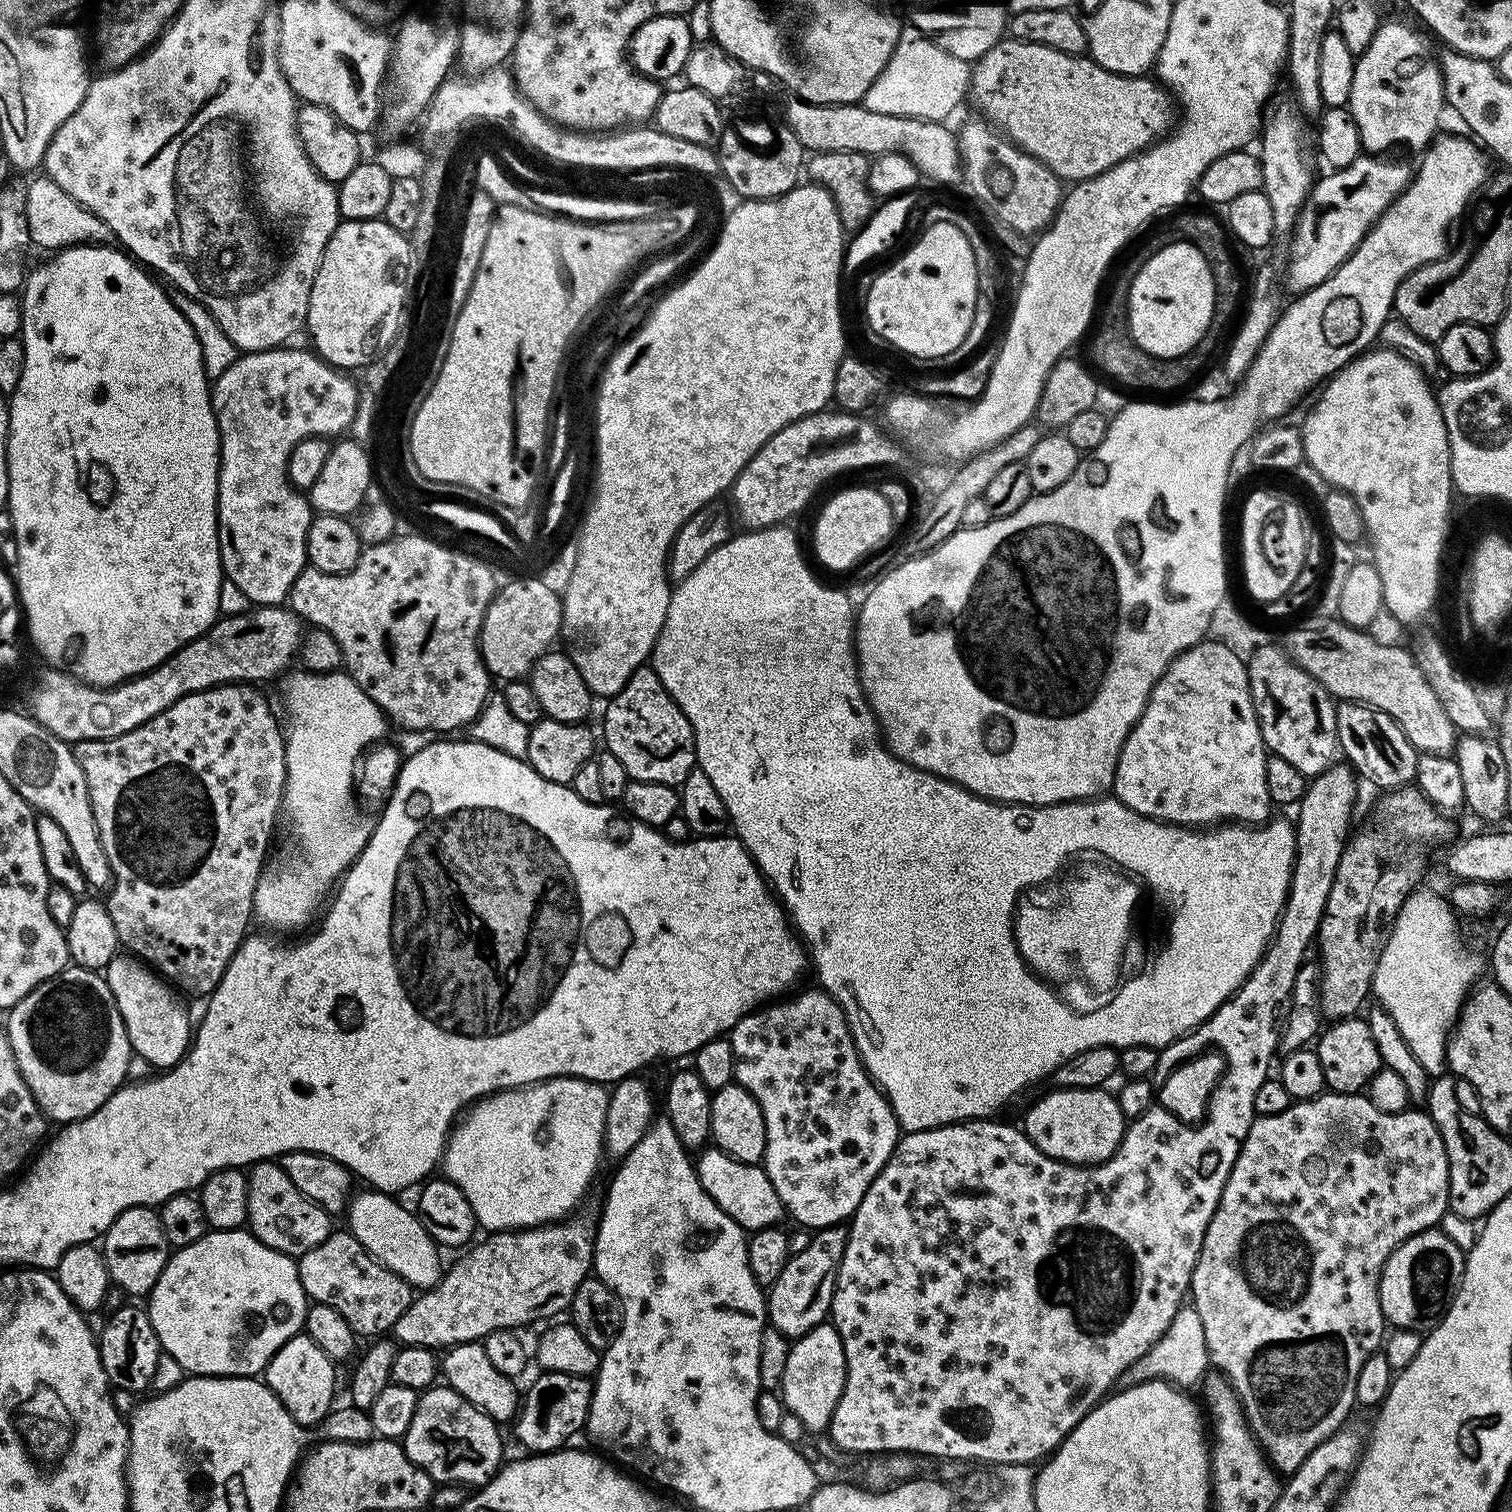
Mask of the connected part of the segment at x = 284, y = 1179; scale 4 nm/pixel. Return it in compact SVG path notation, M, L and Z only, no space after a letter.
M261 1160L251 1165L248 1177L247 1227L253 1236L282 1254L299 1258L306 1250L314 1250L334 1231L333 1217L321 1204L316 1204L289 1178L279 1163Z

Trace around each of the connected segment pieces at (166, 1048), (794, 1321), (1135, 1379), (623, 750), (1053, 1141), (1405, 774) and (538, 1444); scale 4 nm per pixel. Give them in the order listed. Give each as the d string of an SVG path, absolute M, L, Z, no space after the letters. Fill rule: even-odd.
M128 954L121 955L106 969L108 985L112 987L116 1005L124 1019L133 1053L151 1067L153 1064L156 1070L175 1068L190 1047L194 1024L188 1021L188 1012L179 1000L181 997L167 983L162 982L155 971L140 972L140 968L142 964L139 959Z
M844 1226L819 1229L813 1235L810 1246L801 1252L793 1252L786 1262L786 1270L778 1274L778 1278L767 1289L766 1303L768 1306L767 1323L777 1328L783 1336L797 1338L804 1336L808 1331L814 1330L820 1324L829 1319L832 1310L832 1299L836 1289L836 1275L842 1262L842 1254L846 1254L846 1242L848 1241L848 1229Z
M1182 1306L1175 1312L1174 1321L1170 1322L1165 1334L1151 1347L1150 1351L1138 1358L1122 1371L1113 1384L1113 1391L1121 1392L1136 1385L1144 1384L1147 1380L1166 1380L1181 1389L1189 1389L1204 1378L1210 1366L1206 1336L1202 1318L1191 1306Z
M645 666L639 668L635 674L626 682L624 687L618 695L611 697L607 701L608 709L604 712L604 740L607 751L614 754L614 758L618 758L618 762L622 762L622 766L626 766L626 774L634 780L645 780L646 782L662 782L663 784L670 784L679 786L683 784L684 779L689 776L692 769L697 767L696 763L696 736L692 733L690 722L686 718L686 714L678 706L678 702L670 695L664 683L660 680L660 675L657 674L655 667Z
M1060 1086L1048 1092L1024 1116L1022 1131L1032 1145L1051 1160L1091 1166L1115 1156L1124 1140L1126 1117L1119 1099L1100 1088Z
M1337 703L1336 739L1343 759L1361 781L1369 780L1379 790L1407 788L1415 781L1418 751L1390 714L1366 703Z
M541 1371L540 1377L523 1393L514 1421L520 1444L532 1454L555 1452L567 1445L575 1432L583 1433L588 1423L593 1381L586 1376Z

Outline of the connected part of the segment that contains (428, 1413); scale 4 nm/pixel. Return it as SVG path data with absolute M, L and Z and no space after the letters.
M433 1386L431 1388L423 1389L423 1391L417 1395L414 1418L410 1418L410 1426L402 1438L402 1443L404 1445L404 1452L410 1458L410 1462L414 1462L414 1466L416 1468L426 1470L426 1474L430 1474L430 1478L437 1485L462 1484L465 1486L483 1486L487 1484L488 1481L491 1480L502 1467L502 1459L500 1460L500 1455L503 1454L504 1448L500 1445L500 1432L496 1428L499 1428L497 1421L490 1419L485 1412L478 1410L470 1402L466 1402L466 1398L462 1398L462 1394L458 1394L454 1389L447 1386Z

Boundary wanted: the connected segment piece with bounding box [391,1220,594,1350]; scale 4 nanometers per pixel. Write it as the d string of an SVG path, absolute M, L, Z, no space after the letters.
M576 1220L573 1224L568 1223L549 1222L523 1230L493 1232L487 1237L489 1240L469 1247L463 1253L465 1256L452 1269L448 1268L436 1285L421 1291L413 1299L406 1314L402 1314L398 1322L394 1322L391 1335L397 1345L447 1350L455 1344L475 1344L483 1341L484 1337L499 1328L520 1330L523 1329L523 1324L532 1324L535 1320L551 1321L556 1318L551 1316L556 1316L559 1312L567 1313L571 1309L578 1286L589 1279L594 1268L593 1221Z

